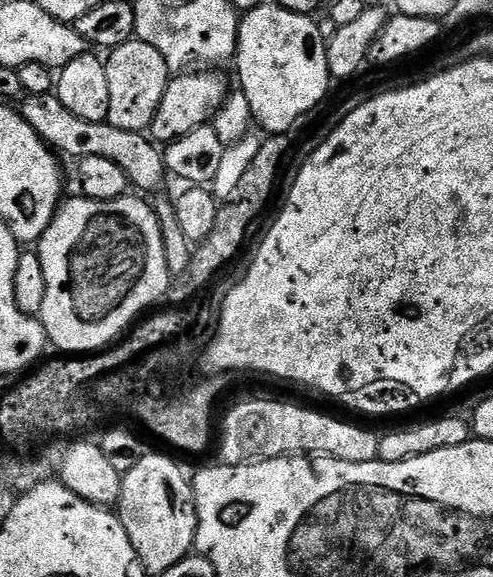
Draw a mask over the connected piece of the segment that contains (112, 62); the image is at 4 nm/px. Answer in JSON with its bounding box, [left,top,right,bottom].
[105,38,173,133]

